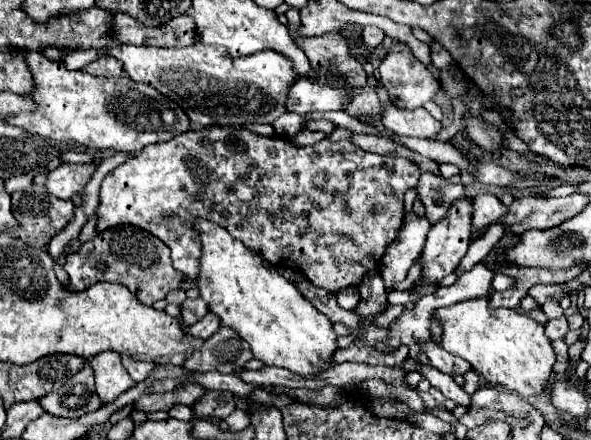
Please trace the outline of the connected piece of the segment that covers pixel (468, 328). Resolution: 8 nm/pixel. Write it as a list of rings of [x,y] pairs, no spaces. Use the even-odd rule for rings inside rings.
[[[490,298],[466,300],[438,308],[434,314],[442,326],[442,348],[464,358],[486,382],[502,384],[522,396],[546,392],[546,380],[550,378],[556,356],[550,340],[544,336],[542,324],[516,310],[490,310]]]

